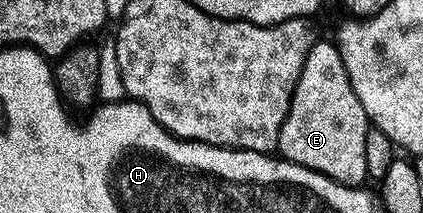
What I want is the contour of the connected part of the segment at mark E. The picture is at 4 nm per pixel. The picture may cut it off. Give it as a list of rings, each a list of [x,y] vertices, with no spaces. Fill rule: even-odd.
[[[319,40],[312,47],[312,51],[308,55],[308,59],[304,63],[304,71],[300,75],[300,83],[296,87],[294,92],[294,98],[292,99],[292,107],[290,108],[290,114],[288,119],[284,123],[284,127],[280,131],[280,139],[278,140],[277,152],[281,154],[285,160],[290,161],[293,165],[299,165],[305,169],[310,169],[314,173],[324,175],[328,179],[332,179],[338,185],[349,185],[351,187],[362,187],[367,183],[366,176],[370,173],[370,157],[366,154],[366,144],[370,141],[370,133],[372,134],[372,126],[370,124],[370,116],[364,111],[364,103],[360,103],[360,99],[356,96],[356,91],[352,87],[352,79],[348,75],[348,67],[344,67],[344,59],[342,58],[342,52],[337,47],[337,44],[331,43],[330,45],[326,41]]]

